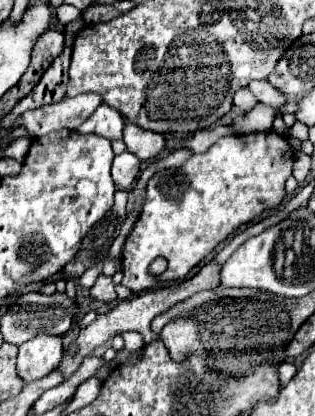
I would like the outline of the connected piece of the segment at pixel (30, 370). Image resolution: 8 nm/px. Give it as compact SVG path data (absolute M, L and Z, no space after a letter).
M38 334L24 344L18 346L18 374L22 380L32 382L50 374L56 364L60 364L60 356L64 354L62 336Z

